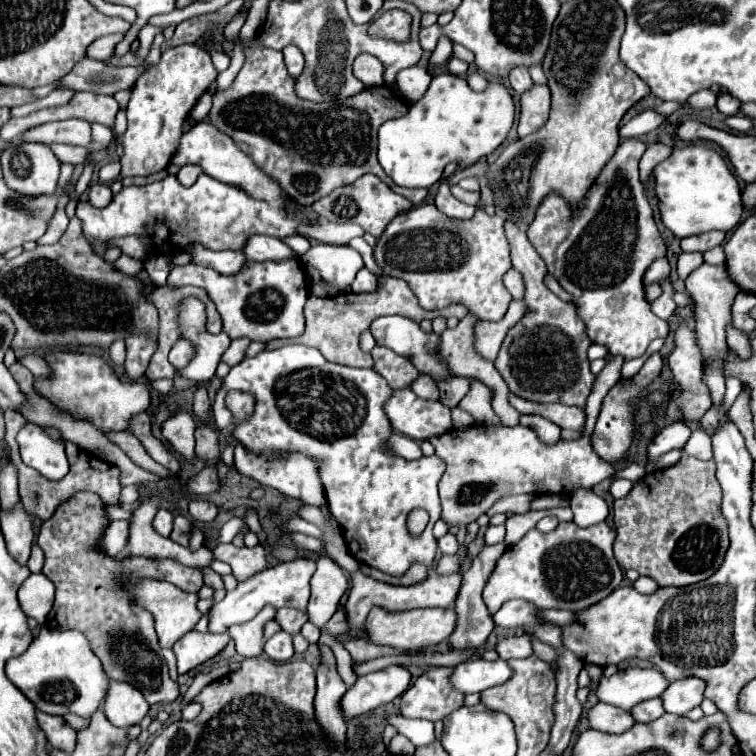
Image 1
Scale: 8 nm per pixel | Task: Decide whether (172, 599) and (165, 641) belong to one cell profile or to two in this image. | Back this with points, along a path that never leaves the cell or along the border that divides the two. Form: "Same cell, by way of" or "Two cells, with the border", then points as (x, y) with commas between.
Same cell, by way of (168, 620)

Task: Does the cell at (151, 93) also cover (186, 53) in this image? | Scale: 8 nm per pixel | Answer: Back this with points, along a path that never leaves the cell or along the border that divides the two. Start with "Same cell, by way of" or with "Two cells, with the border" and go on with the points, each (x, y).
Same cell, by way of (174, 77)

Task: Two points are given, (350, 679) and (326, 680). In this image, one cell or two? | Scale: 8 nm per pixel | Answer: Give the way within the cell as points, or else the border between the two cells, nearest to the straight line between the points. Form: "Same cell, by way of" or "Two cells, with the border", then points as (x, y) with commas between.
Two cells, with the border (320, 641), (331, 647), (336, 658), (337, 672), (348, 688)

